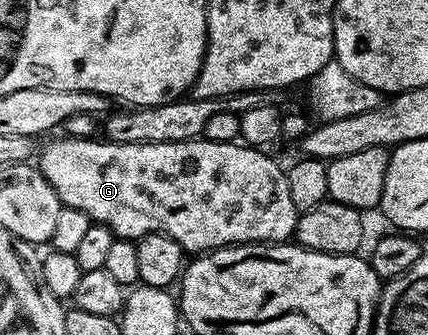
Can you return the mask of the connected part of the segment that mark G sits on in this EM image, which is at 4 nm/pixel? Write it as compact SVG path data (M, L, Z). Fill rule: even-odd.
M62 136L59 142L50 142L43 150L41 147L40 158L42 154L42 162L40 161L40 169L43 176L48 180L48 184L52 184L52 188L63 206L76 208L80 212L84 212L90 218L91 223L99 226L107 226L110 233L119 238L137 240L143 238L146 234L167 234L168 236L172 236L172 240L176 240L181 244L183 251L190 253L191 250L191 255L197 256L212 250L219 250L221 246L266 244L269 242L282 244L293 235L300 212L296 208L296 204L292 204L292 195L288 192L286 170L283 167L278 167L266 155L269 153L263 152L261 149L239 144L237 141L210 142L204 136L193 138L190 141L176 143L116 143L109 140L98 141L94 138Z

